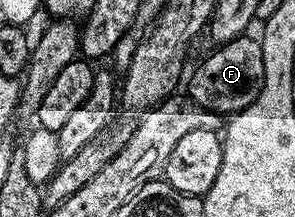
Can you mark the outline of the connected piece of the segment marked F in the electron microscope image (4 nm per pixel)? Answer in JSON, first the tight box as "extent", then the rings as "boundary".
{"extent":[185,35,265,115],"boundary":[[[244,35],[232,41],[222,42],[191,73],[191,82],[185,89],[190,97],[202,107],[220,115],[240,113],[257,95],[265,79],[265,59],[258,40],[251,35]]]}

